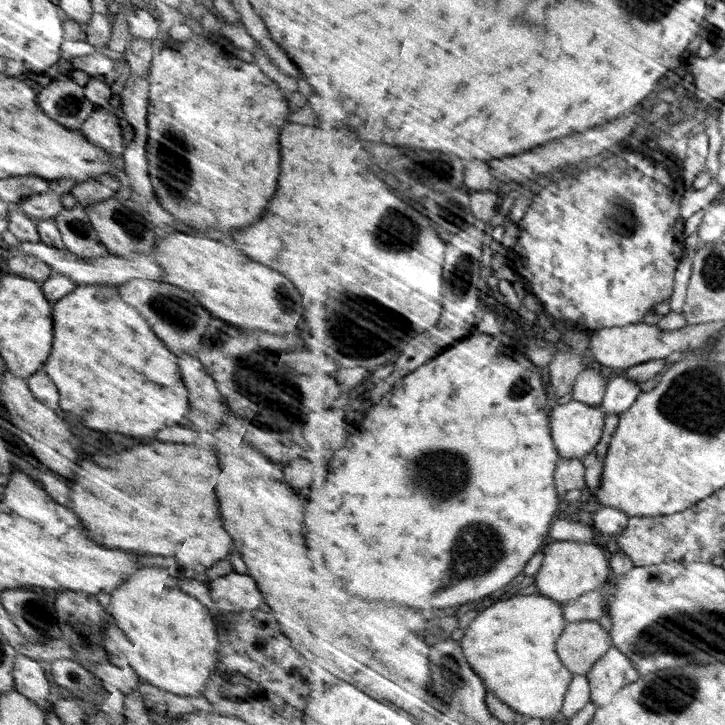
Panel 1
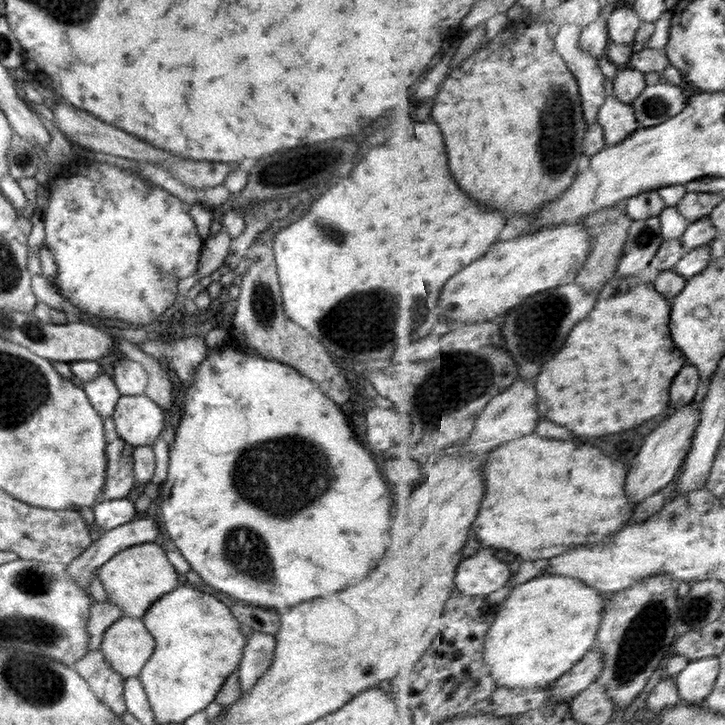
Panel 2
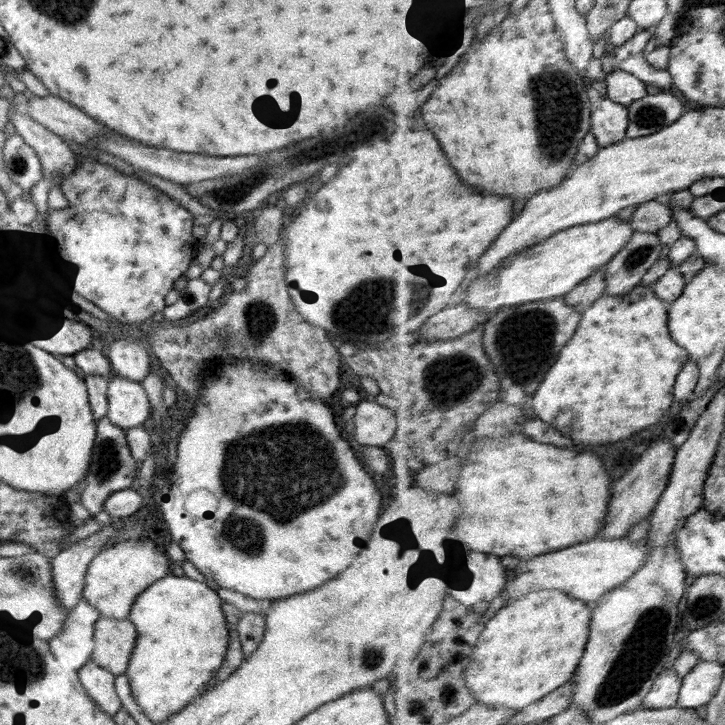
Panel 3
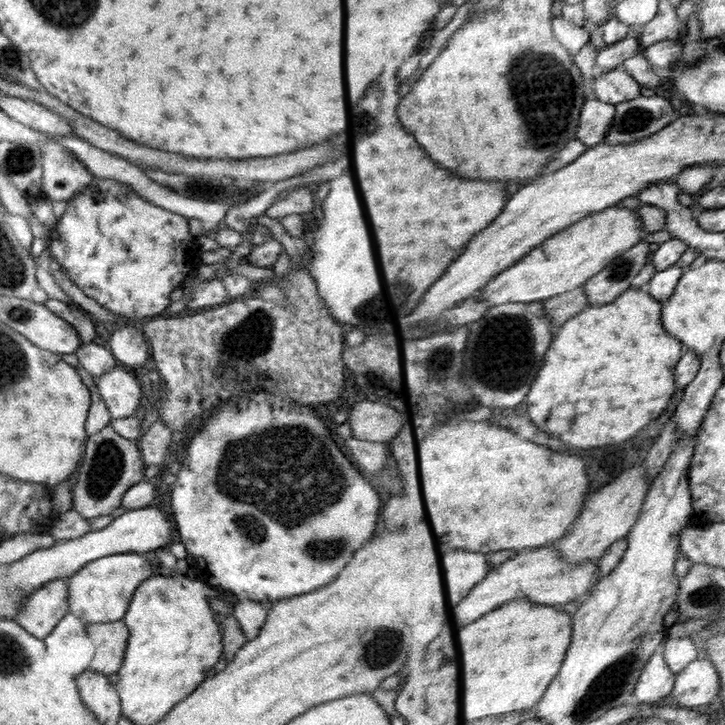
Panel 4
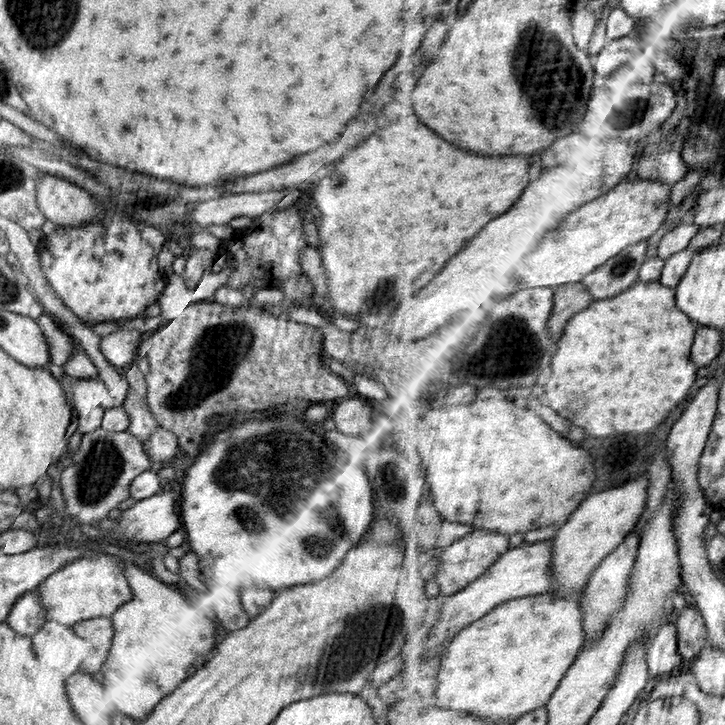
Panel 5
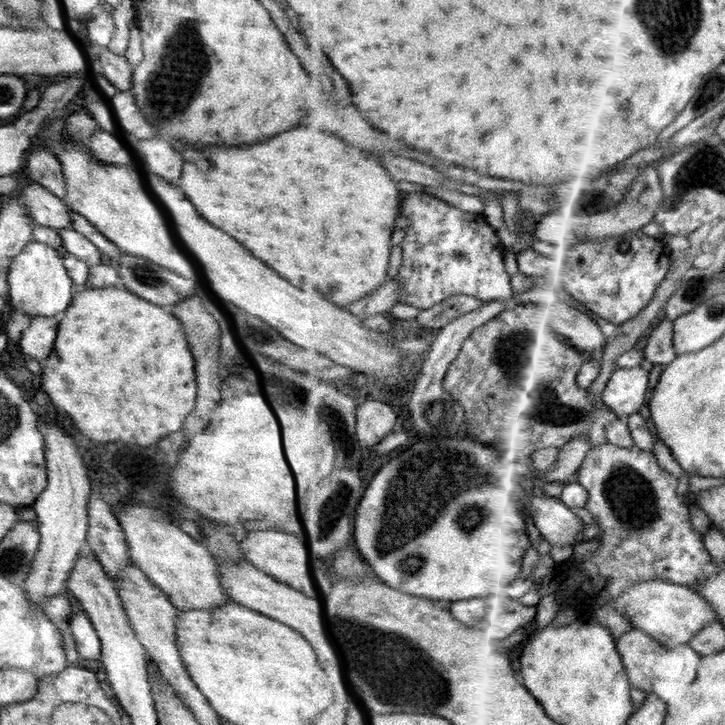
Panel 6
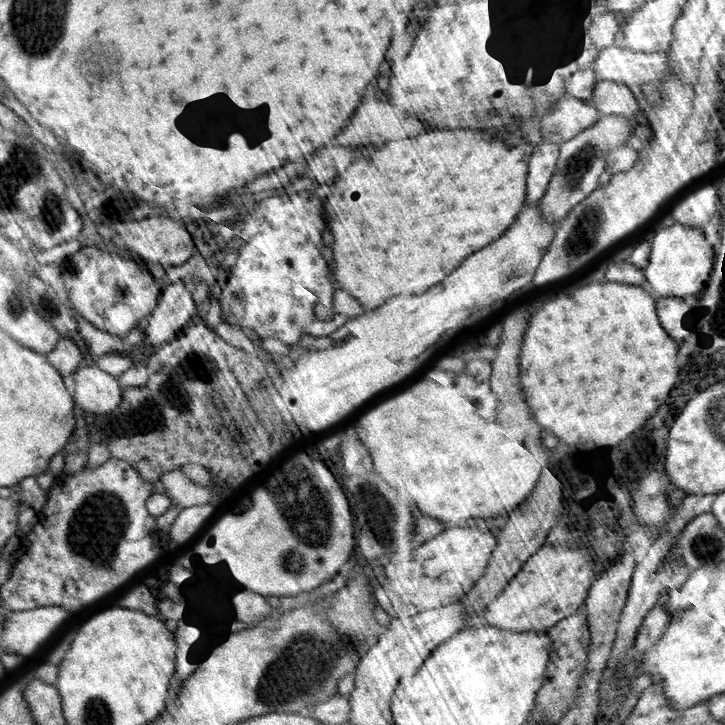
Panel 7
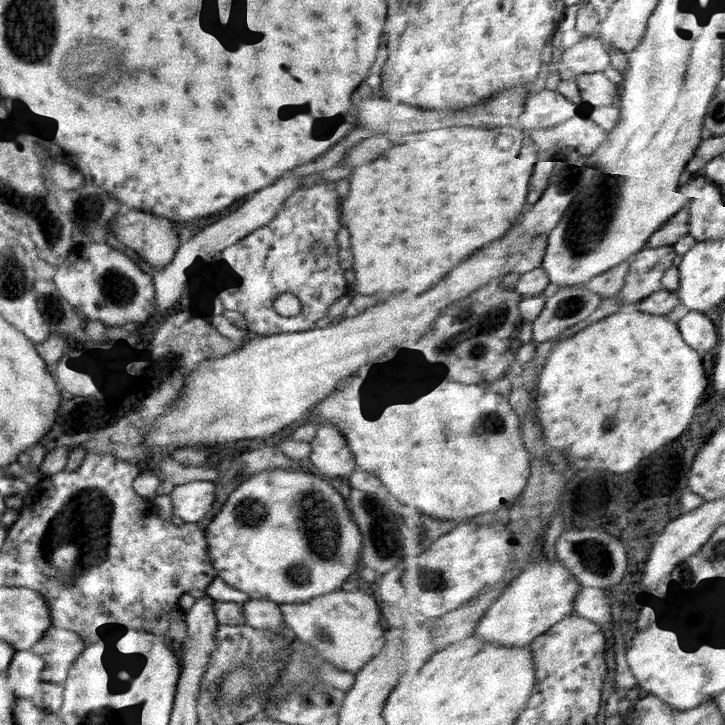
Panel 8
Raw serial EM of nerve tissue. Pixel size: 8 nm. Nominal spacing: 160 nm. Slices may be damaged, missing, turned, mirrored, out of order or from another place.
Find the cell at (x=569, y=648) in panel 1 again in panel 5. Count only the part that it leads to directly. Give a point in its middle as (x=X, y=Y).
(x=99, y=632)

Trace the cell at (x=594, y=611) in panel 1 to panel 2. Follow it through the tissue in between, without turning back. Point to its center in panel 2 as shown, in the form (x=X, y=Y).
(x=103, y=615)

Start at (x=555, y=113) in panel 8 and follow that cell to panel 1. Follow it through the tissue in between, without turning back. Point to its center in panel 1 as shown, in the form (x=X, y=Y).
(x=99, y=129)

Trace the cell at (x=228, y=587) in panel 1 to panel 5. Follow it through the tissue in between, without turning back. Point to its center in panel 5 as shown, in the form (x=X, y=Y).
(x=463, y=564)

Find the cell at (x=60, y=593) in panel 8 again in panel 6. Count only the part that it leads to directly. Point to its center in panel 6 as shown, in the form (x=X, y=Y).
(x=646, y=535)

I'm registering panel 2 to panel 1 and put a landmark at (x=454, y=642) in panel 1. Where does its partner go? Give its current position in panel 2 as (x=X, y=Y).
(x=267, y=641)

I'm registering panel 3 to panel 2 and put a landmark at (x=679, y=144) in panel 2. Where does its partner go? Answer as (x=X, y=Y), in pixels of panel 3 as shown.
(x=680, y=152)

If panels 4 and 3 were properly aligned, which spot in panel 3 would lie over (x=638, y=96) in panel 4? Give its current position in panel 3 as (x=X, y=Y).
(x=643, y=95)

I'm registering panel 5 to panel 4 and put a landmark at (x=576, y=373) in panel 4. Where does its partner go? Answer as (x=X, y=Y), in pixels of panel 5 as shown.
(x=594, y=359)

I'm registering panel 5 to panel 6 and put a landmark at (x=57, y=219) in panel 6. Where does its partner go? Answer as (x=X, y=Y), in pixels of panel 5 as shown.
(x=691, y=217)

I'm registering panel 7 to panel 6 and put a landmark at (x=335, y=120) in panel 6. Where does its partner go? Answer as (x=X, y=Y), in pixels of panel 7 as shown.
(x=379, y=124)

